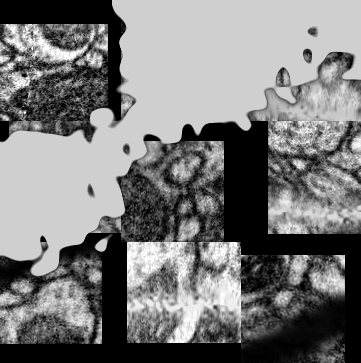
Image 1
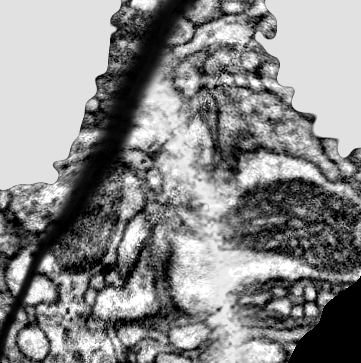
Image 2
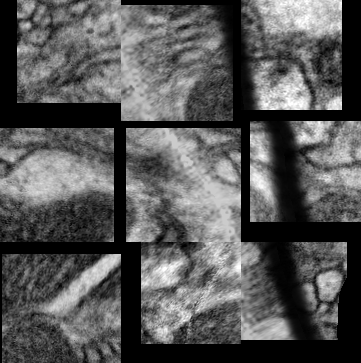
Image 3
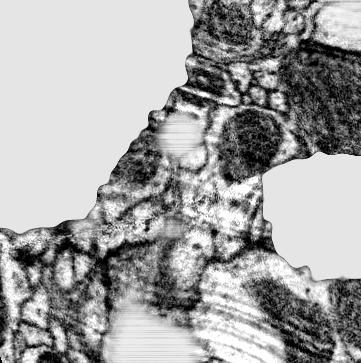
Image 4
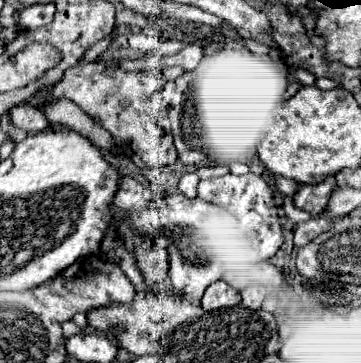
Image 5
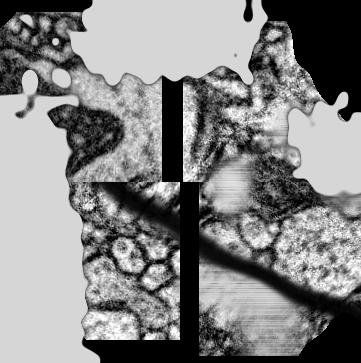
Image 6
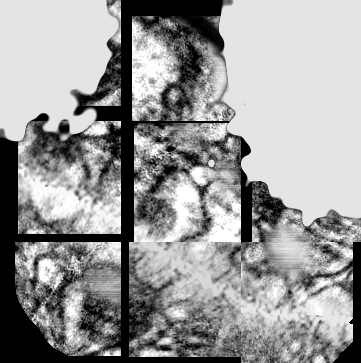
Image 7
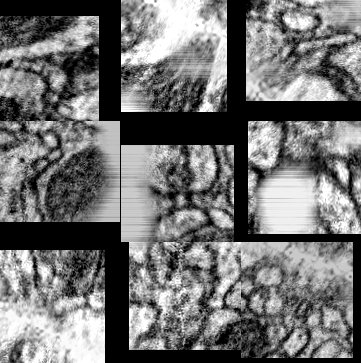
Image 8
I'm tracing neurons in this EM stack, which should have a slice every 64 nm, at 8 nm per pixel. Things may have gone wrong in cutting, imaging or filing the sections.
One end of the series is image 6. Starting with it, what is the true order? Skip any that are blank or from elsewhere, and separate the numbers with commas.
6, 2, 8, 7, 5, 3, 1, 4

